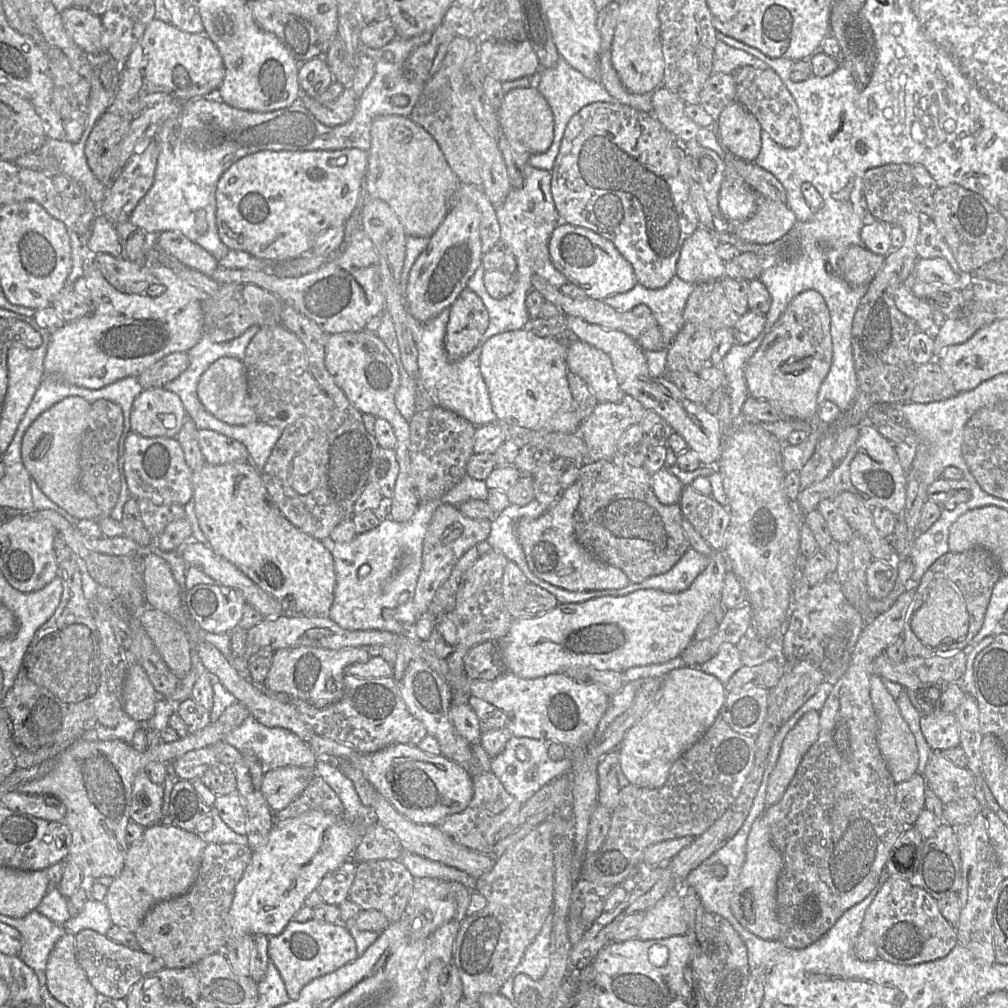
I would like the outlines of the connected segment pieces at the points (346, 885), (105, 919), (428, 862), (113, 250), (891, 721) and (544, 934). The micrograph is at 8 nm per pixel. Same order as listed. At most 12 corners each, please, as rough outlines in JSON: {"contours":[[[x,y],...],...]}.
{"contours":[[[347,860],[316,887],[324,903],[348,898],[356,864]],[[89,898],[65,928],[91,929],[106,935],[113,925],[104,900]],[[407,851],[398,860],[414,878],[457,881],[470,891],[477,878]],[[101,213],[92,223],[86,250],[123,258],[116,225]],[[871,676],[879,751],[895,783],[918,771],[915,737],[883,679]],[[553,912],[499,993],[514,1001],[518,974],[540,980],[550,962]]]}

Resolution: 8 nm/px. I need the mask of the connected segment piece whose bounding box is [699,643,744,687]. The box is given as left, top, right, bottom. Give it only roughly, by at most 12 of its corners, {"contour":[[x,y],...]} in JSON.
{"contour":[[720,645],[699,669],[725,687],[743,666],[737,646]]}

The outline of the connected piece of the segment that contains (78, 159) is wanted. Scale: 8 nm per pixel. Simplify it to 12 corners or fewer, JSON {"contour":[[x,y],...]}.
{"contour":[[47,138],[14,163],[58,169],[82,187],[100,212],[107,188],[92,173],[85,145]]}

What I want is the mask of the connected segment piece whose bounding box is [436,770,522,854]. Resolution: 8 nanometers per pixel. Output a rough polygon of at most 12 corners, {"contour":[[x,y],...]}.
{"contour":[[491,770],[473,797],[437,828],[490,854],[519,827],[521,803]]}

